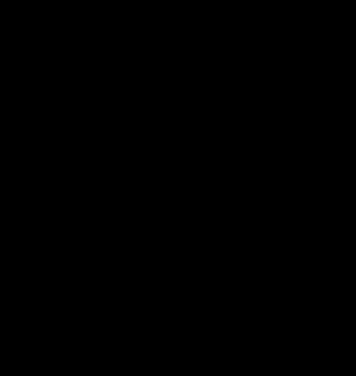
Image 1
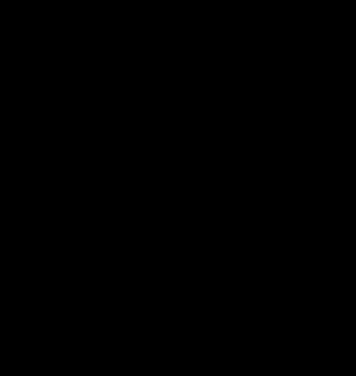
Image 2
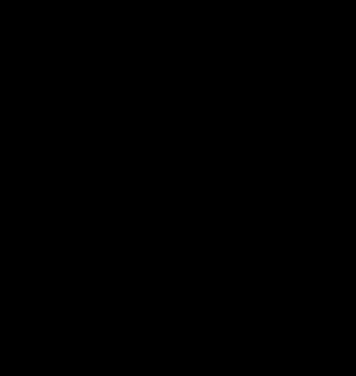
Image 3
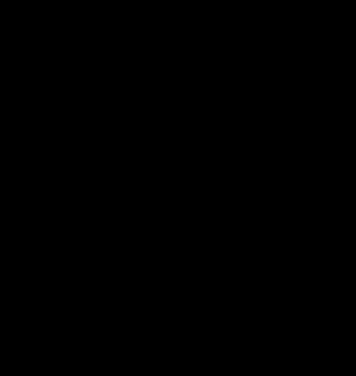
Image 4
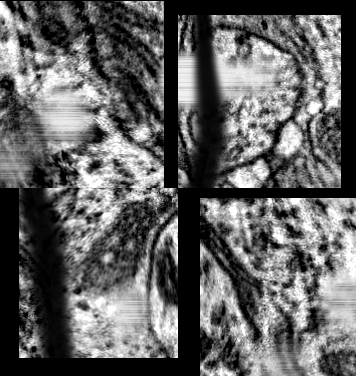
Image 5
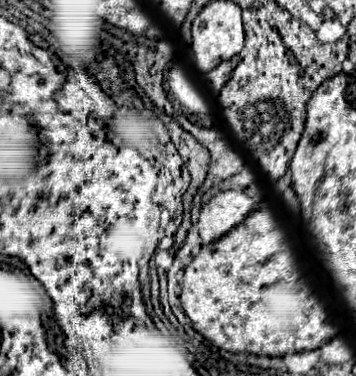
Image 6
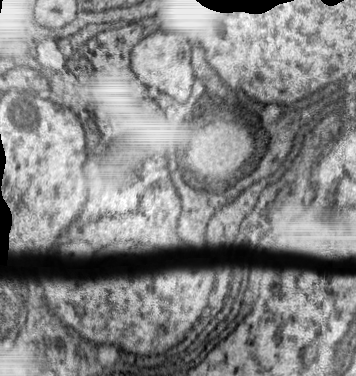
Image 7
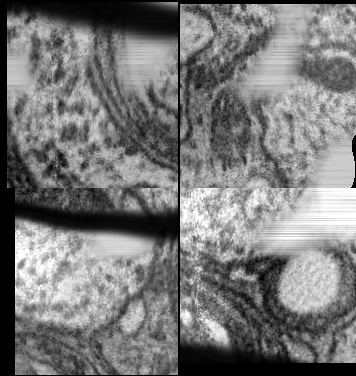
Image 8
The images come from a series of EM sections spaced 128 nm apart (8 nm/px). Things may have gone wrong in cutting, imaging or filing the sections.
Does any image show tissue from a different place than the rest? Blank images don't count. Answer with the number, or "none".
none

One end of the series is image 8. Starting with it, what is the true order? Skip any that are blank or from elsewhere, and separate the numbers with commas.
8, 7, 6, 5

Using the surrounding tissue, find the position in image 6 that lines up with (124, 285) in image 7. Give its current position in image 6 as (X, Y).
(283, 285)

